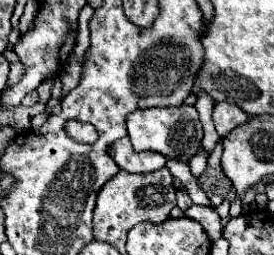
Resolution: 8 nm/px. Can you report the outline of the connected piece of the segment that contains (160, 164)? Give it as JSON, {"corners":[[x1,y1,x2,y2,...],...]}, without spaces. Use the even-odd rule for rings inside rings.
{"corners":[[127,137,115,141,109,147,109,155,127,173,151,173,155,169,163,169,165,161,167,161,159,153,151,153,151,151,137,153,137,151,133,151,133,147,131,147]]}

